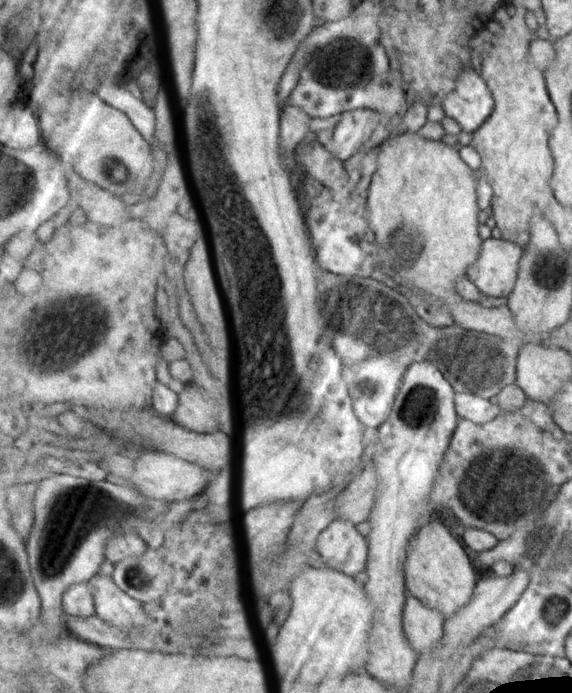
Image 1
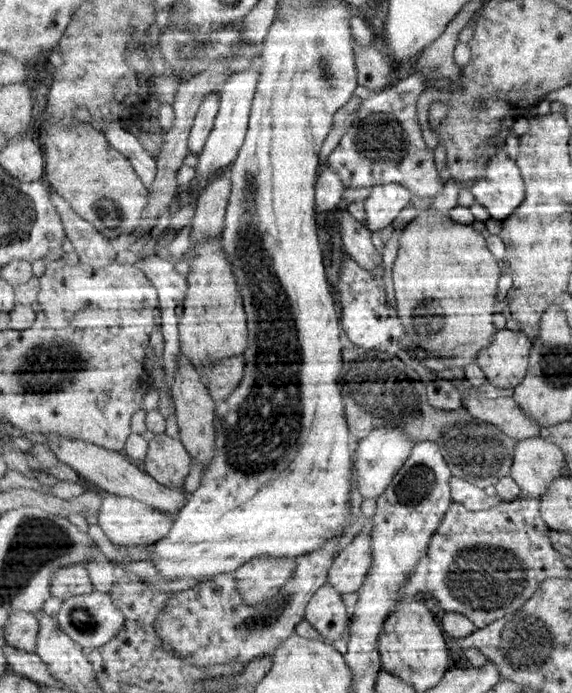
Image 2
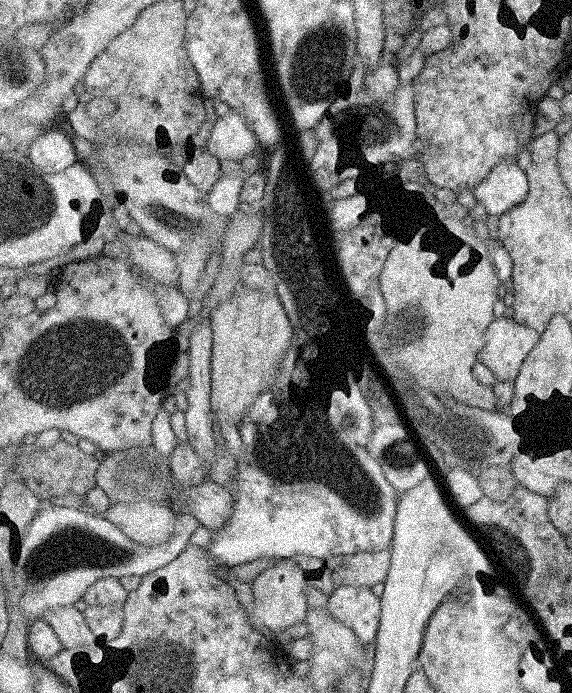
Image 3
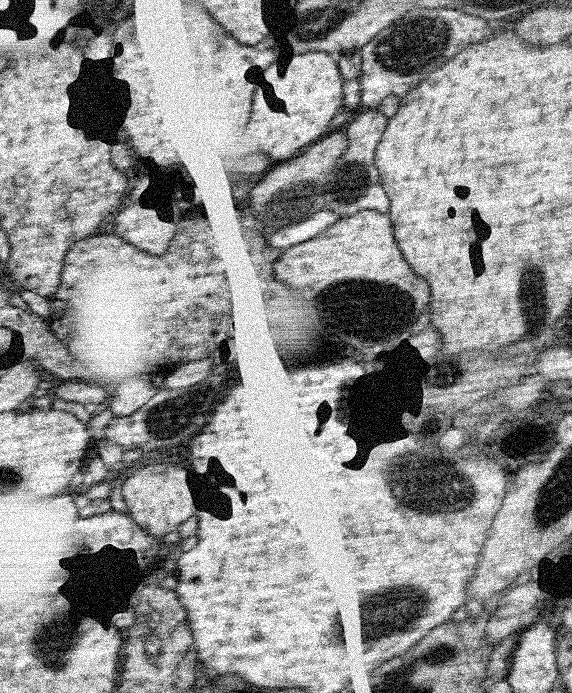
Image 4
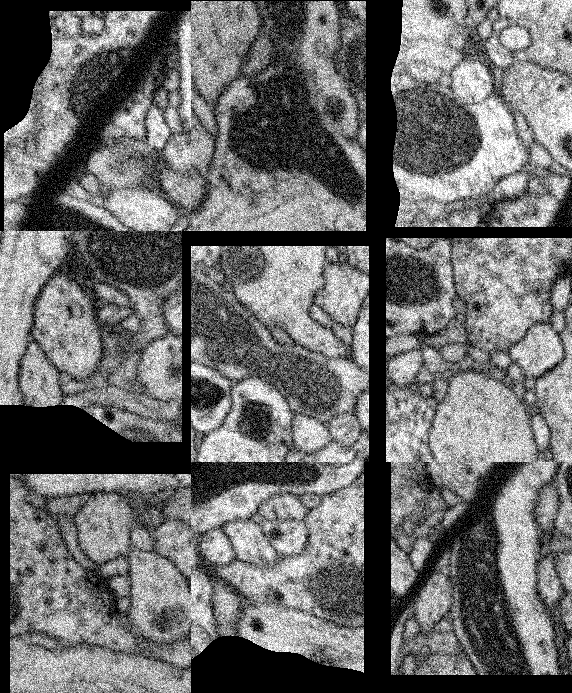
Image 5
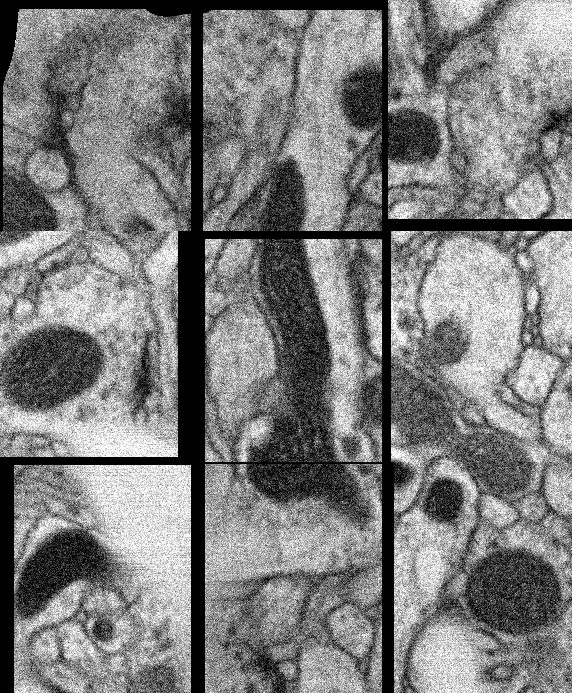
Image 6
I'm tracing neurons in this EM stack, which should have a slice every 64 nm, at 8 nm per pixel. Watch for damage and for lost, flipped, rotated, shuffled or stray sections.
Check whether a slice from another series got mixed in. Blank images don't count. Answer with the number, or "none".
4

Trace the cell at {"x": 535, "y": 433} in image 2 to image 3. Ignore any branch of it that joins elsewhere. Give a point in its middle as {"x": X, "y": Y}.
{"x": 442, "y": 289}

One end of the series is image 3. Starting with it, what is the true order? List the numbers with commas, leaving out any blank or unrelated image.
3, 5, 6, 1, 2

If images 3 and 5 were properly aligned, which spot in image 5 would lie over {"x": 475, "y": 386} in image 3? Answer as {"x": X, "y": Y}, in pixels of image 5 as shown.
{"x": 315, "y": 330}

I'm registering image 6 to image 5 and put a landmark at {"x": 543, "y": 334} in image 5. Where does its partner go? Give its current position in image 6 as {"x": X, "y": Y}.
{"x": 533, "y": 187}

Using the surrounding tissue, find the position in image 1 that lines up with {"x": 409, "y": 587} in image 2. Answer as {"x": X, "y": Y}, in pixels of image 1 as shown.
{"x": 425, "y": 508}

